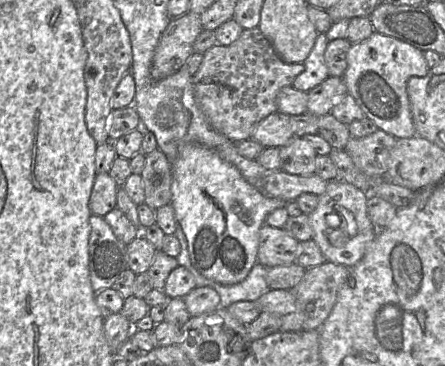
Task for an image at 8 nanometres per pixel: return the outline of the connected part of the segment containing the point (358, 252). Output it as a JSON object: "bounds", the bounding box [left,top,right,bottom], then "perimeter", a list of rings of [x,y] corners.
{"bounds":[308,179,377,268],"perimeter":[[[338,179],[328,181],[326,191],[318,196],[318,204],[308,217],[313,240],[328,262],[350,268],[363,257],[377,233],[368,217],[366,202],[367,192]]]}

